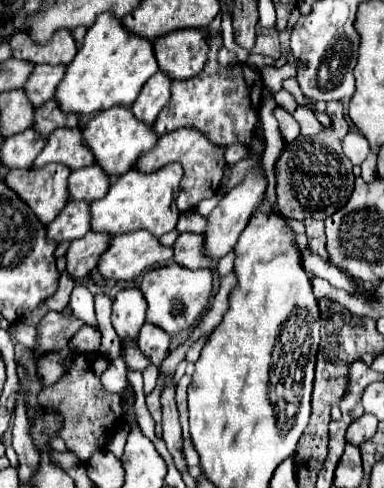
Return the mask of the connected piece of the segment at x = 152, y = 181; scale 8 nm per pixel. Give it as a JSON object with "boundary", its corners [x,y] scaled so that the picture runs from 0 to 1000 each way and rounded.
{"boundary":[[[466,334],[430,338],[424,346],[398,355],[367,355],[362,346],[336,346],[331,355],[310,359],[294,371],[289,387],[268,408],[237,412],[237,469],[289,482],[320,482],[383,469],[404,486],[419,486],[424,477],[456,469],[466,432],[451,428],[451,408],[471,375],[471,363],[477,363],[477,342]]]}

